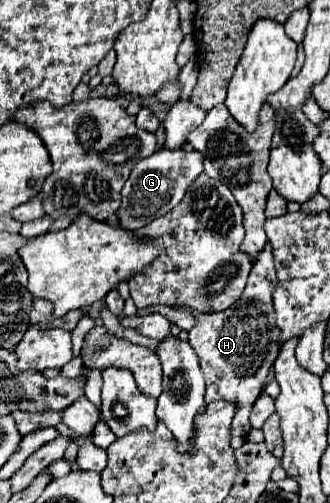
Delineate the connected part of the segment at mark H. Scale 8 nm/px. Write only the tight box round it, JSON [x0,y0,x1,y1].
[189,242,279,438]

